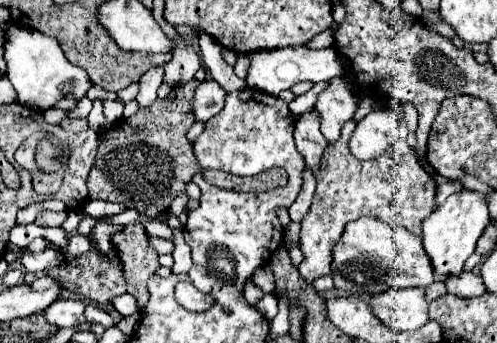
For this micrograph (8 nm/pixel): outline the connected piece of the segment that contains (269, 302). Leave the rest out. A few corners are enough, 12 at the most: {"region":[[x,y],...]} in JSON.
{"region":[[264,296],[256,308],[266,320],[278,314],[278,300]]}

